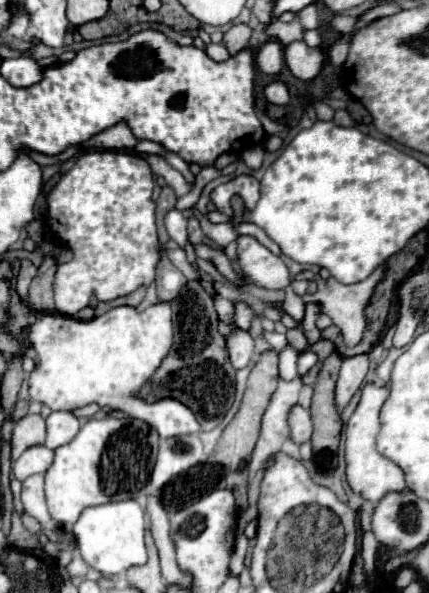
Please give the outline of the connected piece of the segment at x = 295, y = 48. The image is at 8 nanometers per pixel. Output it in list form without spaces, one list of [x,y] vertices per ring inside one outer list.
[[[303,40],[285,46],[285,62],[293,76],[297,76],[299,80],[313,80],[319,74],[323,60],[325,54],[319,48],[307,46]]]

